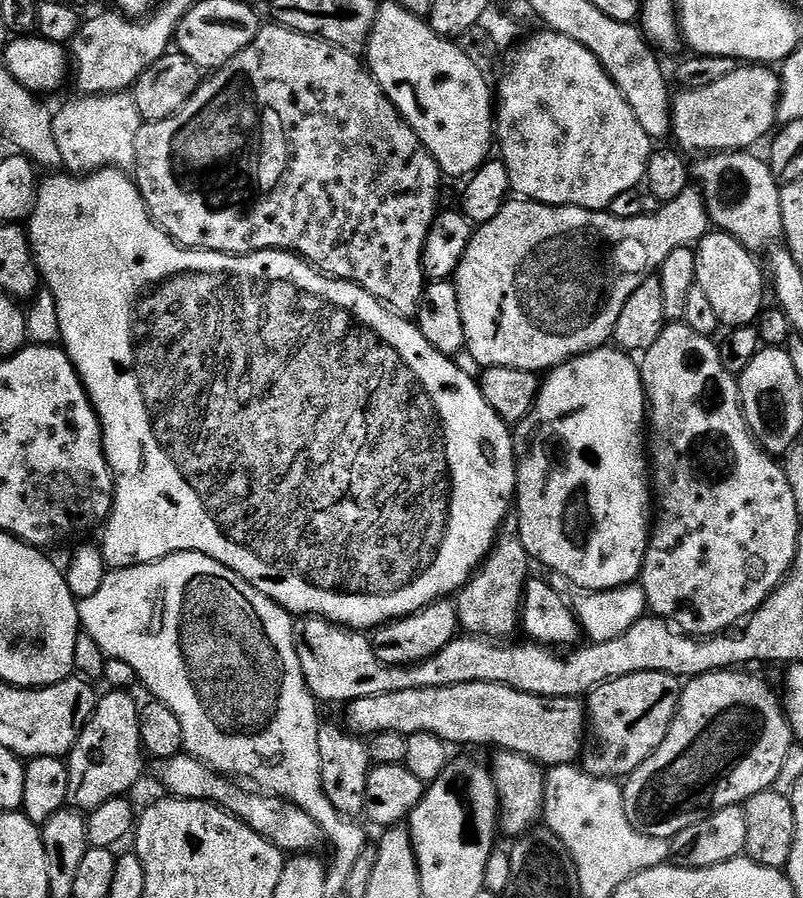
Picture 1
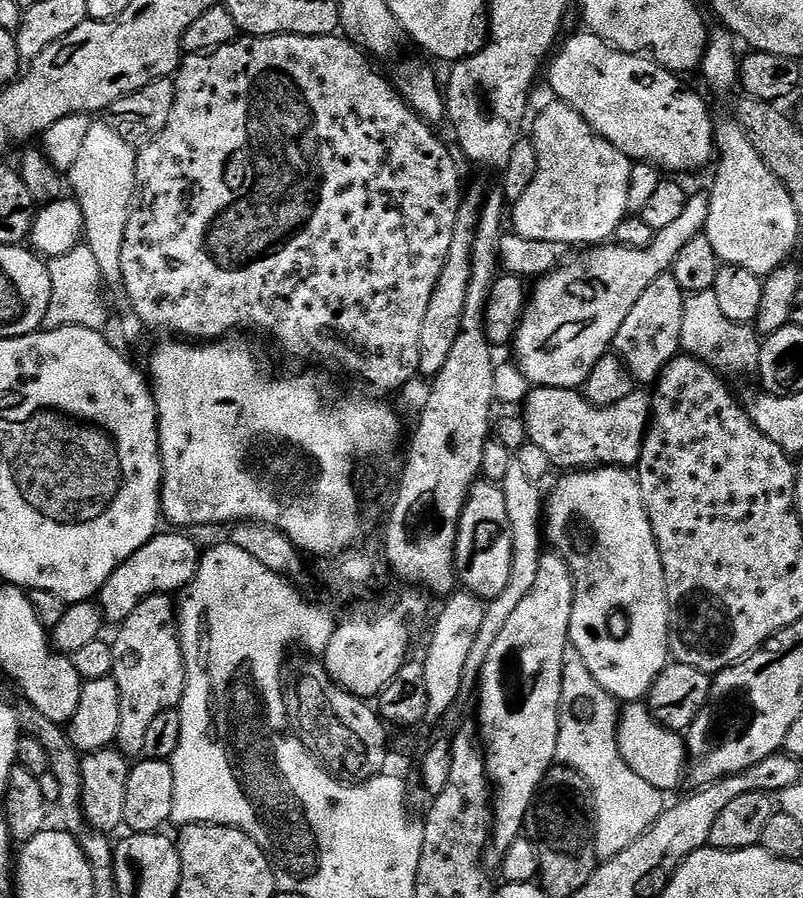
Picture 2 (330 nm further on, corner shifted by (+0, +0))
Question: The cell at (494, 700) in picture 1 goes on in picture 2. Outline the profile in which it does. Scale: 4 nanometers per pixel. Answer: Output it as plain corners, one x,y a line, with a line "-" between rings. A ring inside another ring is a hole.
628,702
620,708
618,722
618,750
622,750
622,758
638,778
650,782
660,792
671,794
676,787
686,780
688,766
688,746
685,737
679,732
671,732
652,717
647,703

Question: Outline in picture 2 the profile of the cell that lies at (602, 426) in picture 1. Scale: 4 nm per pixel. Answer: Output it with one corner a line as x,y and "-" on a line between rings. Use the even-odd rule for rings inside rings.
590,468
587,470
572,470
556,484
556,489
546,496
546,511
542,520
546,525
546,540
551,547
566,562
574,578
574,606
570,614
570,634
568,635
571,647
582,654
582,662
586,662
586,670
594,674
598,686
605,688
617,702
640,702
647,697
652,689
653,682
662,674
662,670
670,663
668,650
668,599
666,598
666,582
662,570
662,558
658,554
658,546
654,538
654,530
650,526
650,518
646,514
646,506
642,502
642,490
631,471
622,468

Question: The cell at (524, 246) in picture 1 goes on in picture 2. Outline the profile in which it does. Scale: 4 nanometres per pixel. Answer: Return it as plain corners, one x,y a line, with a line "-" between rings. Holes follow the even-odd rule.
689,195
686,210
682,210
682,218
675,220
671,226
666,226
666,230
655,233
650,246
627,248
615,242
605,242
581,251
584,252
581,256
573,255
560,267
539,277
535,281
536,289
534,287
531,289
514,341
514,349
516,348
514,363
529,385
573,390
583,386
588,380
590,370
598,366
598,358
609,355
610,345
615,341
618,330
622,330
622,322
626,322
626,314
630,314
634,302
642,298
646,286
650,286
654,278
671,269
674,258
678,258
682,246
686,246
690,238
704,232
709,214
707,195

